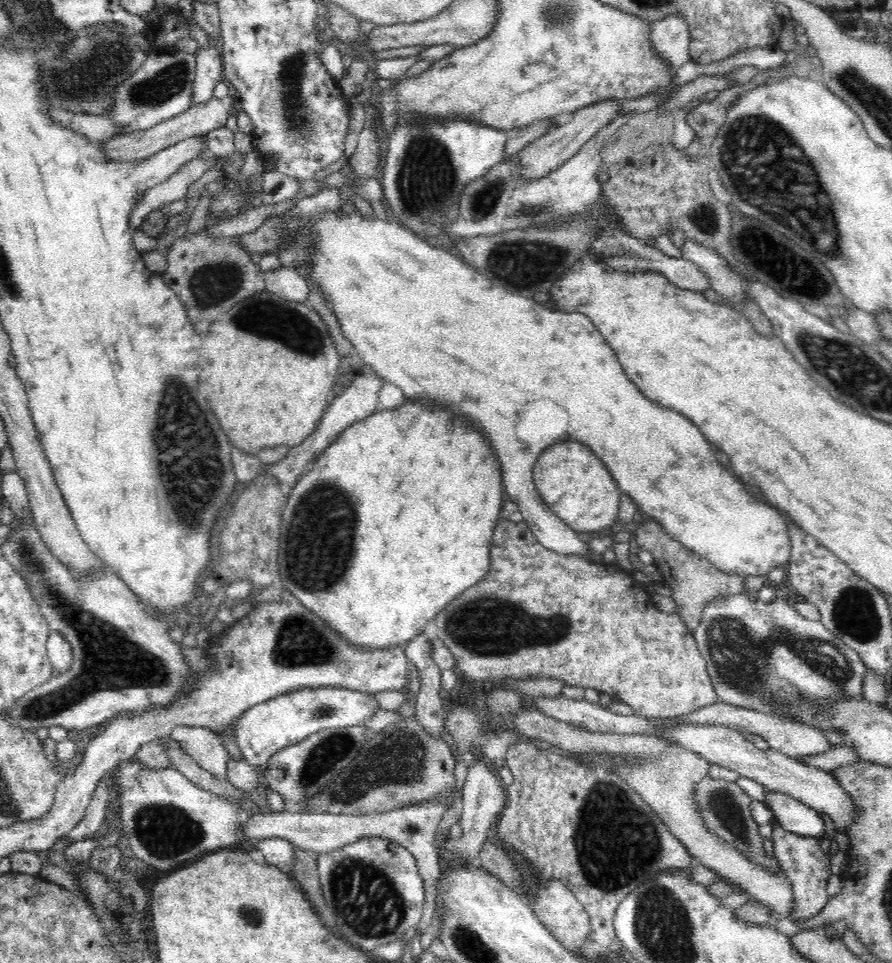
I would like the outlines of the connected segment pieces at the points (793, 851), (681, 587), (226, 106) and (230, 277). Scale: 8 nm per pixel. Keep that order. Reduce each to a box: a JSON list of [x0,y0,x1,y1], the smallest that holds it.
[[771,817,832,922],[635,521,759,633],[103,95,235,162],[162,223,267,334]]

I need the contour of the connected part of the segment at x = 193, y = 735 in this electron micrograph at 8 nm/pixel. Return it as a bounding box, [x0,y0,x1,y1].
[170,726,230,779]

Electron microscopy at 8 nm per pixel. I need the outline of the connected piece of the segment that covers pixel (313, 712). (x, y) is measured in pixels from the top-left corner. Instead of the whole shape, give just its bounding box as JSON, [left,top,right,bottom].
[226,687,380,767]

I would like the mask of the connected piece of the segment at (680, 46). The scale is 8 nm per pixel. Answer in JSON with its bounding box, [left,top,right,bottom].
[649,15,691,70]

